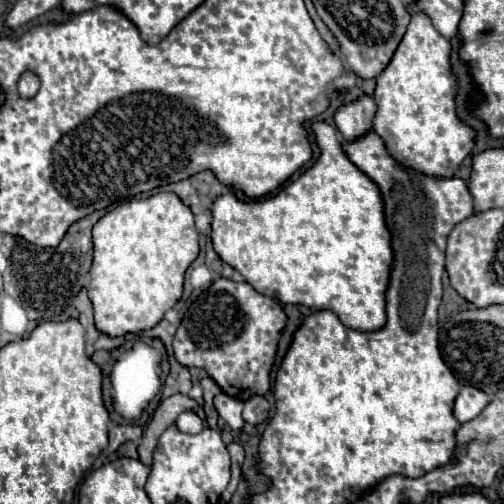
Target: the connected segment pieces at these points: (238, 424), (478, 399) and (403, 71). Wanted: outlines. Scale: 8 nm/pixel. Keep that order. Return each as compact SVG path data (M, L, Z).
M220 393L216 395L214 399L214 407L218 411L218 415L236 431L240 431L244 427L244 419L242 419L242 401L226 395L226 393Z
M462 387L460 395L456 397L454 403L454 415L460 423L466 423L482 413L482 409L490 403L490 397L484 391L478 391L476 387Z
M422 11L414 13L408 25L408 31L400 41L390 65L376 77L376 93L374 93L374 99L378 105L374 131L382 137L390 155L394 155L398 163L402 163L412 171L418 171L426 177L440 177L440 179L454 177L456 167L470 155L476 141L476 131L470 125L464 125L456 113L458 79L452 73L450 53L452 53L450 41L434 29L430 17Z

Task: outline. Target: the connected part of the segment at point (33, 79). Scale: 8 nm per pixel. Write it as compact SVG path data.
M24 73L18 81L18 91L20 91L20 97L22 99L32 99L40 89L40 81L34 73Z

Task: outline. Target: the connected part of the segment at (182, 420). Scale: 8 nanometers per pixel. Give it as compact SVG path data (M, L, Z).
M184 411L182 415L178 415L176 425L184 431L184 433L200 433L204 429L202 419L194 413L194 411Z

